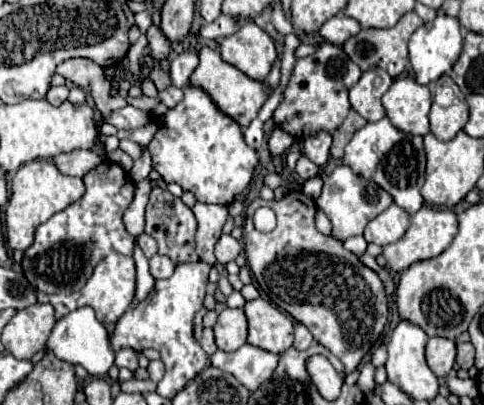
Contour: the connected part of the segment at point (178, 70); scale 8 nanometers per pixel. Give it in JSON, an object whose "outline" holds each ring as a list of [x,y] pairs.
{"outline":[[[197,50],[179,54],[179,56],[171,62],[171,70],[169,70],[169,76],[171,76],[173,86],[183,88],[183,86],[189,82],[189,76],[191,76],[191,72],[197,68],[197,64],[199,64]]]}

